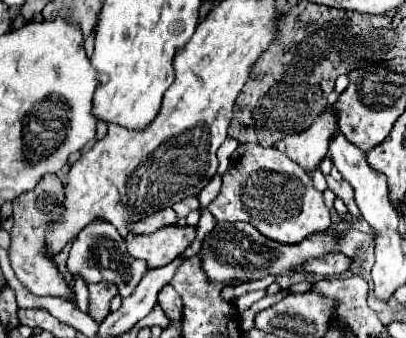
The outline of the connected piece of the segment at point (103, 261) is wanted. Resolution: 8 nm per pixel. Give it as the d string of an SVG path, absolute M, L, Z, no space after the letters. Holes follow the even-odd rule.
M91 221L89 225L85 225L73 247L71 247L71 255L67 259L67 267L71 271L71 275L79 273L83 275L83 279L87 283L93 283L97 279L101 281L107 281L107 283L113 283L119 287L119 295L121 297L129 297L135 293L135 287L141 283L141 279L145 277L145 273L149 271L147 263L141 261L141 259L133 259L129 253L127 253L127 247L125 247L125 239L119 235L119 231L109 223L109 221ZM117 255L121 257L123 263L117 263Z

